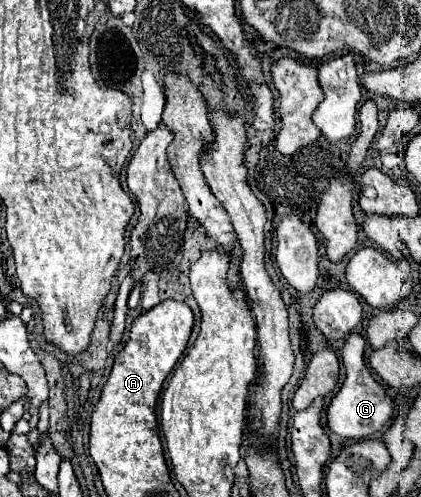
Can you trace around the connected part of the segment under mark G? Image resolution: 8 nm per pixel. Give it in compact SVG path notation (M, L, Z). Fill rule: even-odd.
M351 333L343 345L343 365L345 365L345 383L339 393L333 397L331 405L327 407L327 425L333 433L341 435L343 439L369 439L373 433L381 431L393 413L393 401L385 393L385 389L373 379L369 369L365 367L365 341L361 335Z

